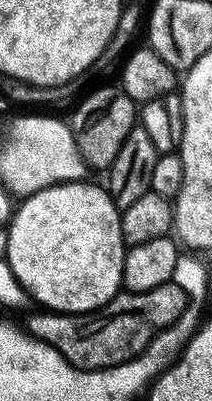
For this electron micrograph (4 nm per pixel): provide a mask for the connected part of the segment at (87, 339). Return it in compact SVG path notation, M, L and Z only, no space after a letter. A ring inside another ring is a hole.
M171 283L152 287L152 291L143 293L119 291L109 305L89 314L79 329L77 316L53 311L34 313L24 321L24 325L27 330L55 345L77 369L107 369L140 356L156 334L180 319L187 306L188 300L184 291L179 285Z

